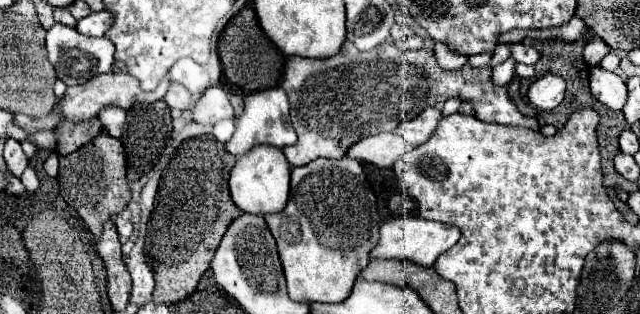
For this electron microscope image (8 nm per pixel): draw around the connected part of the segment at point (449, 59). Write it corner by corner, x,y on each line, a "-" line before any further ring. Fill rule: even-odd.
435,43
435,57
439,67
443,67
445,71
455,71
467,63
467,55
457,55
455,51
449,51
445,43

